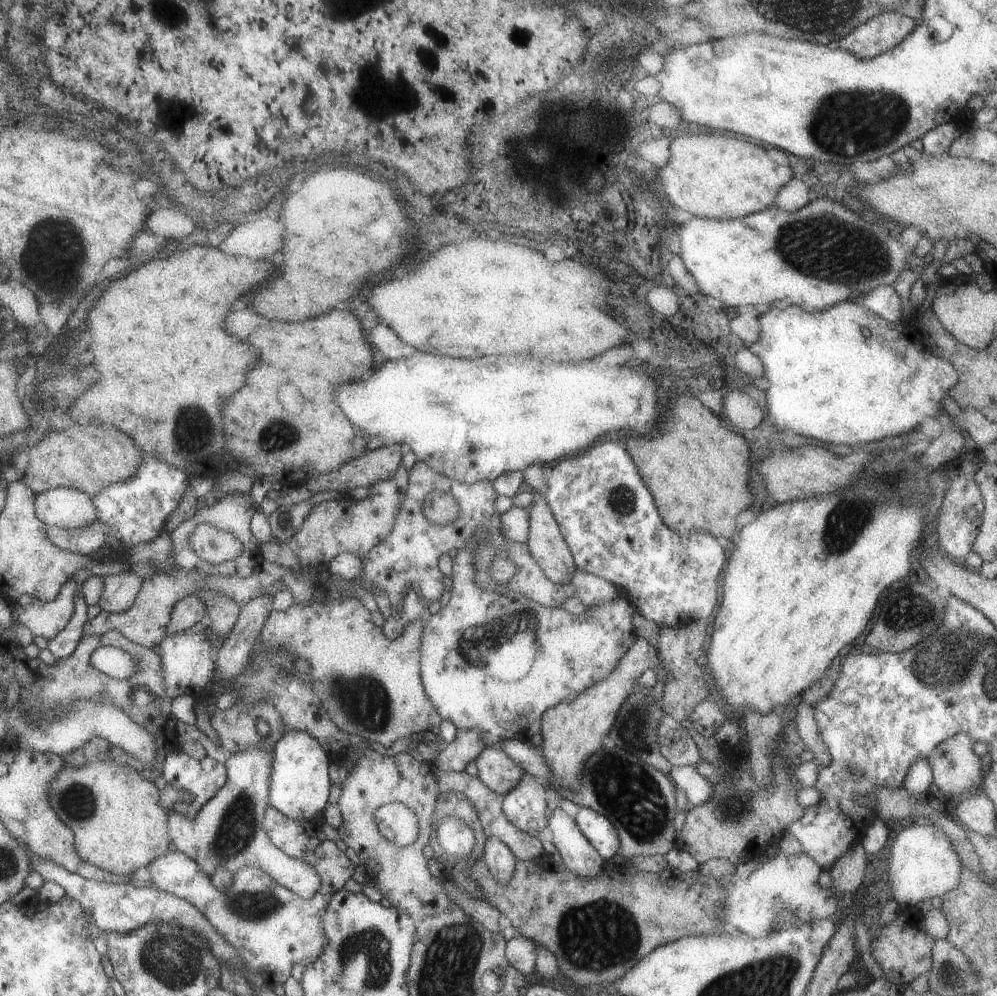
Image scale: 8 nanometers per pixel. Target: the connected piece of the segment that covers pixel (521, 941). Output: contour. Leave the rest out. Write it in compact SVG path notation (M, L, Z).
M507 934L505 958L507 962L522 975L531 974L535 969L536 943L522 934Z

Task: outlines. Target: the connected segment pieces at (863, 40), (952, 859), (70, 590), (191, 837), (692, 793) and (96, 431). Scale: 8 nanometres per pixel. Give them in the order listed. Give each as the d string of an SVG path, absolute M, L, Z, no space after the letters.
M897 12L879 14L856 26L837 42L837 46L859 60L873 58L897 46L913 30L913 26L915 22L911 18Z
M901 824L892 836L889 845L887 874L891 882L893 900L899 906L913 906L921 900L931 900L934 896L953 890L961 880L963 864L953 850L949 838L933 824Z
M72 577L61 586L52 601L41 602L31 596L18 596L10 602L14 620L29 628L33 637L41 636L48 641L63 630L73 616L76 591L76 582Z
M247 746L241 752L226 755L226 782L210 798L193 818L185 818L172 808L167 813L169 839L175 848L191 858L205 876L213 876L215 870L234 873L244 866L260 868L277 884L291 890L293 894L307 900L319 888L319 876L315 870L289 858L273 843L263 830L263 817L268 804L269 775L272 767L272 752L261 750L259 746Z
M694 765L671 766L669 776L675 787L686 794L691 807L706 803L713 792L713 781L697 773Z
M74 423L69 428L49 430L37 444L11 454L12 465L21 472L20 481L34 494L57 487L71 487L95 496L107 484L127 482L135 476L143 452L124 432L111 425L85 426Z

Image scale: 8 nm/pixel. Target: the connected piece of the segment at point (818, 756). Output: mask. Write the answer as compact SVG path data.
M799 702L796 706L794 727L798 737L803 741L804 747L812 754L812 758L821 766L828 766L830 754L823 740L819 738L817 724L815 724L815 712L811 704Z

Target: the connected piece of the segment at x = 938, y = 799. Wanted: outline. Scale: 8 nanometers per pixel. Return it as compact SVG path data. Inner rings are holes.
M965 732L956 733L955 736L939 742L933 750L927 754L926 760L932 770L932 793L931 796L936 803L948 802L949 796L963 794L965 792L976 792L981 781L981 758L973 753L972 746L975 740L967 736Z

